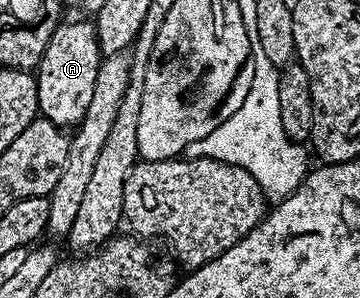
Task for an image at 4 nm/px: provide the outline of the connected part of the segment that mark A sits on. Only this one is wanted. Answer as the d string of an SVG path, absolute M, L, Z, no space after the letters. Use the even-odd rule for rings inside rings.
M89 19L62 20L43 51L43 59L37 64L37 104L40 116L62 127L75 127L87 115L91 95L95 92L95 75L99 71L101 49L97 46L97 31Z

